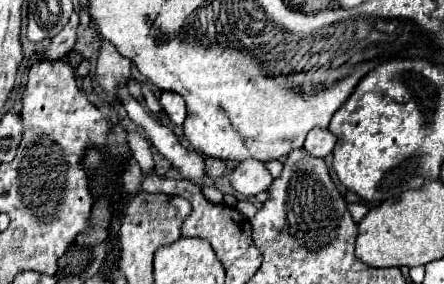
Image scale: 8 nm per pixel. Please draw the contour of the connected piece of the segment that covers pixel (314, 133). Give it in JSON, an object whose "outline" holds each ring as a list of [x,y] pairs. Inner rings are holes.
{"outline":[[[314,127],[306,137],[304,149],[314,157],[326,157],[326,155],[332,153],[334,145],[336,145],[336,135],[334,133],[330,133],[328,129]]]}

